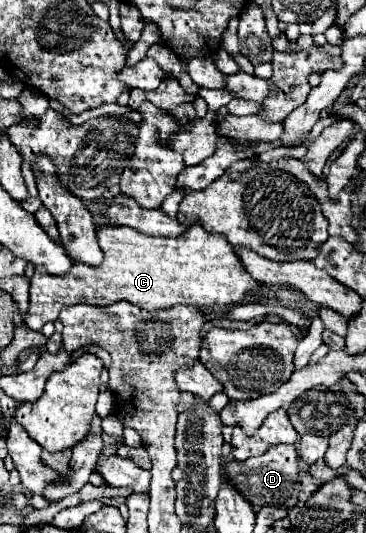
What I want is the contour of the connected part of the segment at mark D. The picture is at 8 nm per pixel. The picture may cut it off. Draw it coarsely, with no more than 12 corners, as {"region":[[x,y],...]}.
{"region":[[295,446],[223,466],[251,506],[295,506]]}

